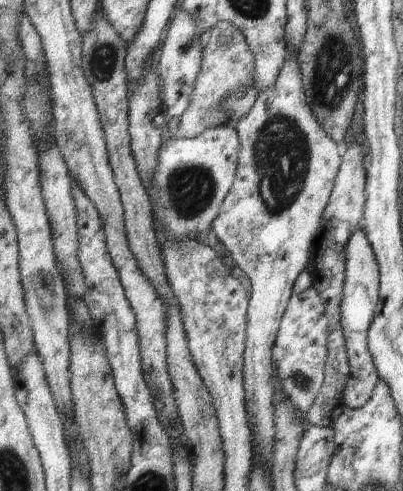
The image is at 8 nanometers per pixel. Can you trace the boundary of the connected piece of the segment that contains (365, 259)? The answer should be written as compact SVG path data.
M360 222L360 227L350 235L350 239L344 247L344 285L342 286L342 299L340 299L339 305L340 325L349 367L347 390L343 391L341 395L343 407L350 409L362 407L369 400L372 389L379 380L366 343L368 327L370 327L372 318L380 304L378 274L374 254L366 239L362 222Z

